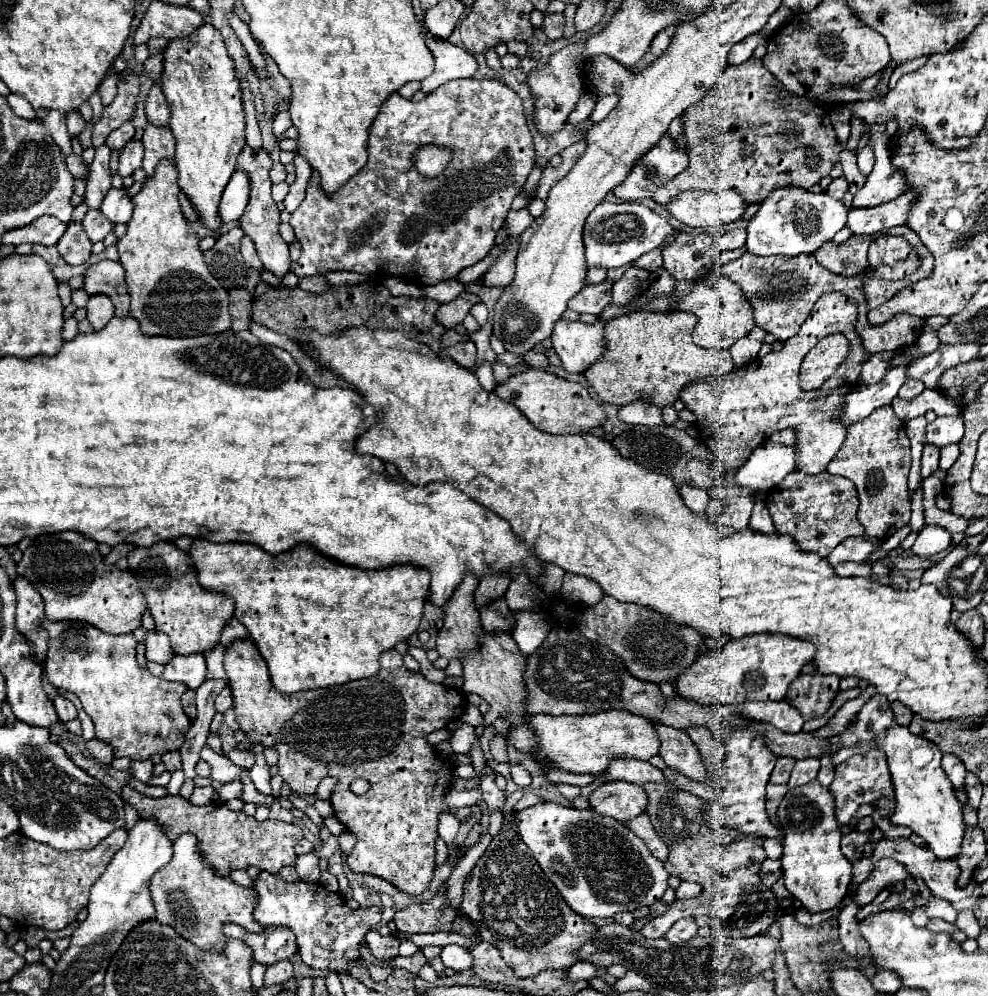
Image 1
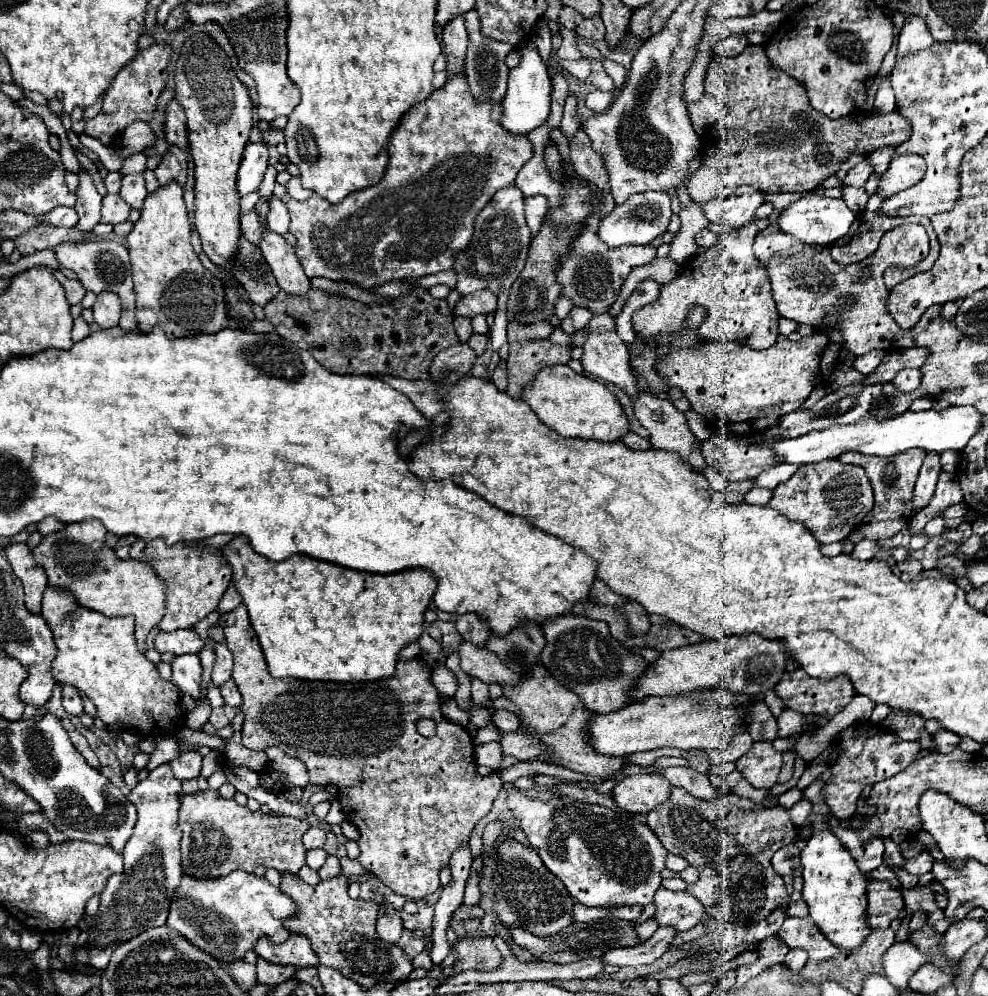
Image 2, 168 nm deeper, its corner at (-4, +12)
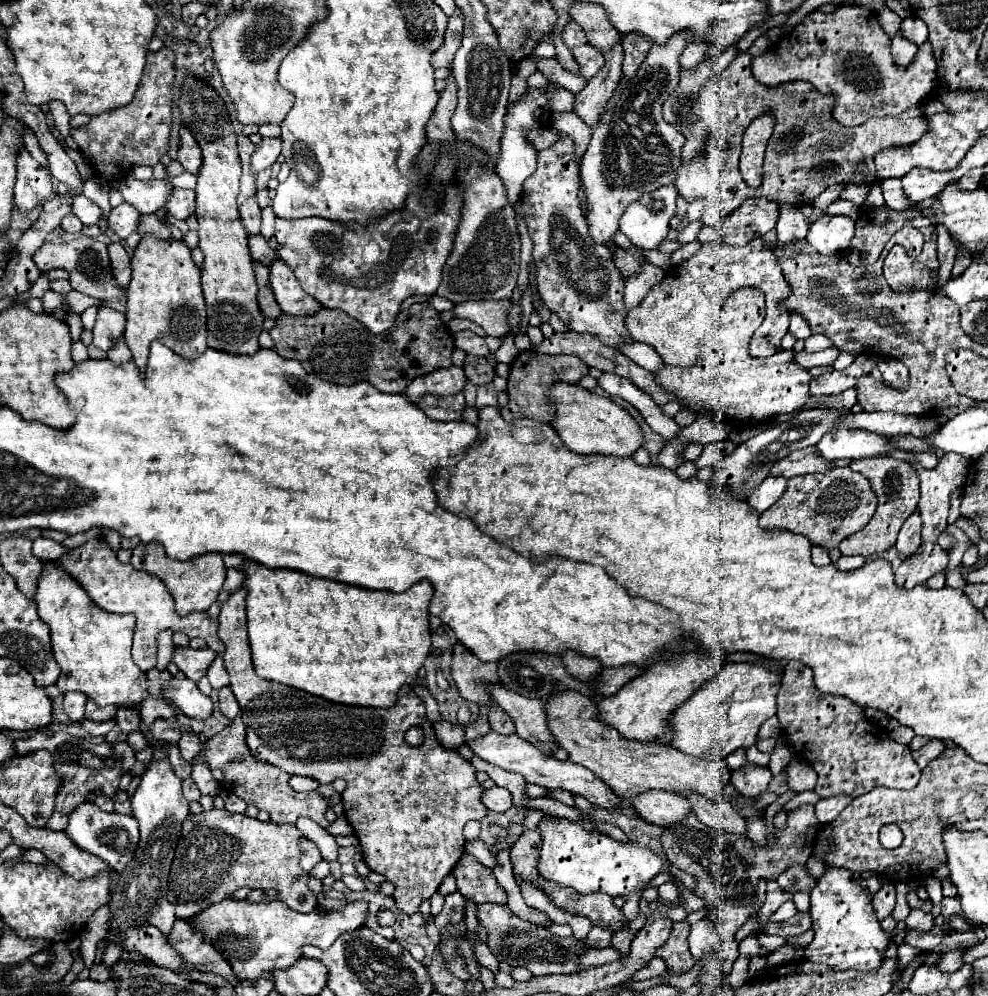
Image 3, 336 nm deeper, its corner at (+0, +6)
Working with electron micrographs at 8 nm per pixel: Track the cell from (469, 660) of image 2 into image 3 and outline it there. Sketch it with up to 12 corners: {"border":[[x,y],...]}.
{"border":[[504,686],[490,696],[504,708],[516,734],[544,756],[558,748],[544,700],[524,698]]}

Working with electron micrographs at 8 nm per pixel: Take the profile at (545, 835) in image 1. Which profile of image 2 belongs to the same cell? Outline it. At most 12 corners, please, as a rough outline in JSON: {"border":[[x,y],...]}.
{"border":[[510,792],[584,906],[648,906],[668,852],[628,814]]}

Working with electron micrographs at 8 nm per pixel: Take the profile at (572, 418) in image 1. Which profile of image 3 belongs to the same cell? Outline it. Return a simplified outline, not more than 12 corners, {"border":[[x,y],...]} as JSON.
{"border":[[582,386],[550,388],[554,430],[576,454],[628,458],[636,420]]}

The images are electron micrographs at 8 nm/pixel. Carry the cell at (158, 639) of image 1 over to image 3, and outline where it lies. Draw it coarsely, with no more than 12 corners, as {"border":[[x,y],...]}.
{"border":[[176,648],[172,662],[198,682],[216,652]]}

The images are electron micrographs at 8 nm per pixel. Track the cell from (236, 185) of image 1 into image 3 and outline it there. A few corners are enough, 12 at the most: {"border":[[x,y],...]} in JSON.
{"border":[[264,138],[252,154],[252,172],[278,160],[282,138]]}

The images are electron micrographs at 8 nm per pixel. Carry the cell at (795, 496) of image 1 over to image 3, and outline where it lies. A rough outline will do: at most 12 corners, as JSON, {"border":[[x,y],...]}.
{"border":[[850,468],[788,480],[764,530],[838,548],[874,512]]}

